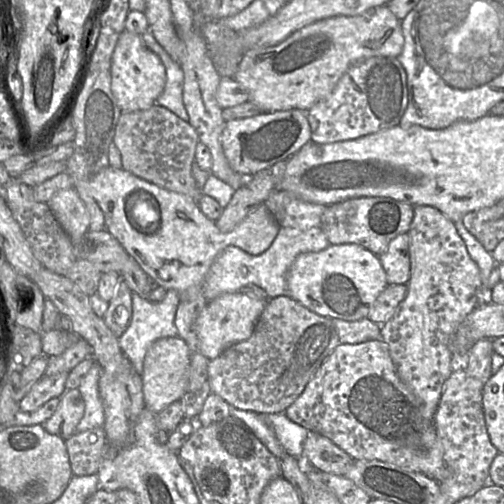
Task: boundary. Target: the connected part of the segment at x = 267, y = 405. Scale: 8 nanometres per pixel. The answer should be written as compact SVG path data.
M288 295L271 298L251 337L209 362L211 393L240 410L283 414L339 344L331 318L320 316Z

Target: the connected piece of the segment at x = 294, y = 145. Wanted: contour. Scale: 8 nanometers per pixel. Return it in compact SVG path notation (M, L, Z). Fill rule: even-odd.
M300 109L262 112L259 115L225 123L221 143L231 168L244 177L251 177L278 161L287 160L311 141L307 113Z

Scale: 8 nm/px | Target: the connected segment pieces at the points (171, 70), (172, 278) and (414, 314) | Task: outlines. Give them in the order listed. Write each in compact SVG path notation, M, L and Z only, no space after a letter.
M147 29L141 37L145 46L161 59L166 69L165 88L157 98L156 104L167 108L188 123L189 115L183 102L184 72L181 65L156 41L150 29Z
M111 166L103 168L92 177L89 194L104 214L107 231L120 242L147 276L152 277L165 290L178 291L180 298L190 288L202 287L211 265L224 248L235 246L250 255L260 255L270 247L280 228L270 210L264 204L259 204L231 232L223 233L190 197L160 188L122 168L115 169Z
M414 205L409 230L410 279L405 298L388 320L382 324L381 335L387 344L400 379L417 397L424 409L424 418L434 420L445 381L457 367L451 342L455 331L465 317L483 300L488 300L480 270L470 257L454 222L430 205Z

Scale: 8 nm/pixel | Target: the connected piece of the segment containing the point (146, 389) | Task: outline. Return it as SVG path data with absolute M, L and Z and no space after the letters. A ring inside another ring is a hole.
M166 337L154 341L148 348L143 366L142 386L145 407L158 414L184 395L189 378L190 352L183 339Z

